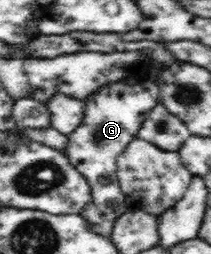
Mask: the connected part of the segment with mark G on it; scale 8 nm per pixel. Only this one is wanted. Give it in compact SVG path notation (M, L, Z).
M156 81L145 84L121 84L111 82L97 90L97 94L85 98L85 112L81 124L66 135L63 153L69 163L85 176L89 183L90 202L81 210L81 218L98 235L109 237L116 220L133 208L129 208L125 194L121 190L116 170L118 156L126 146L138 136L143 121L160 102L160 88Z

